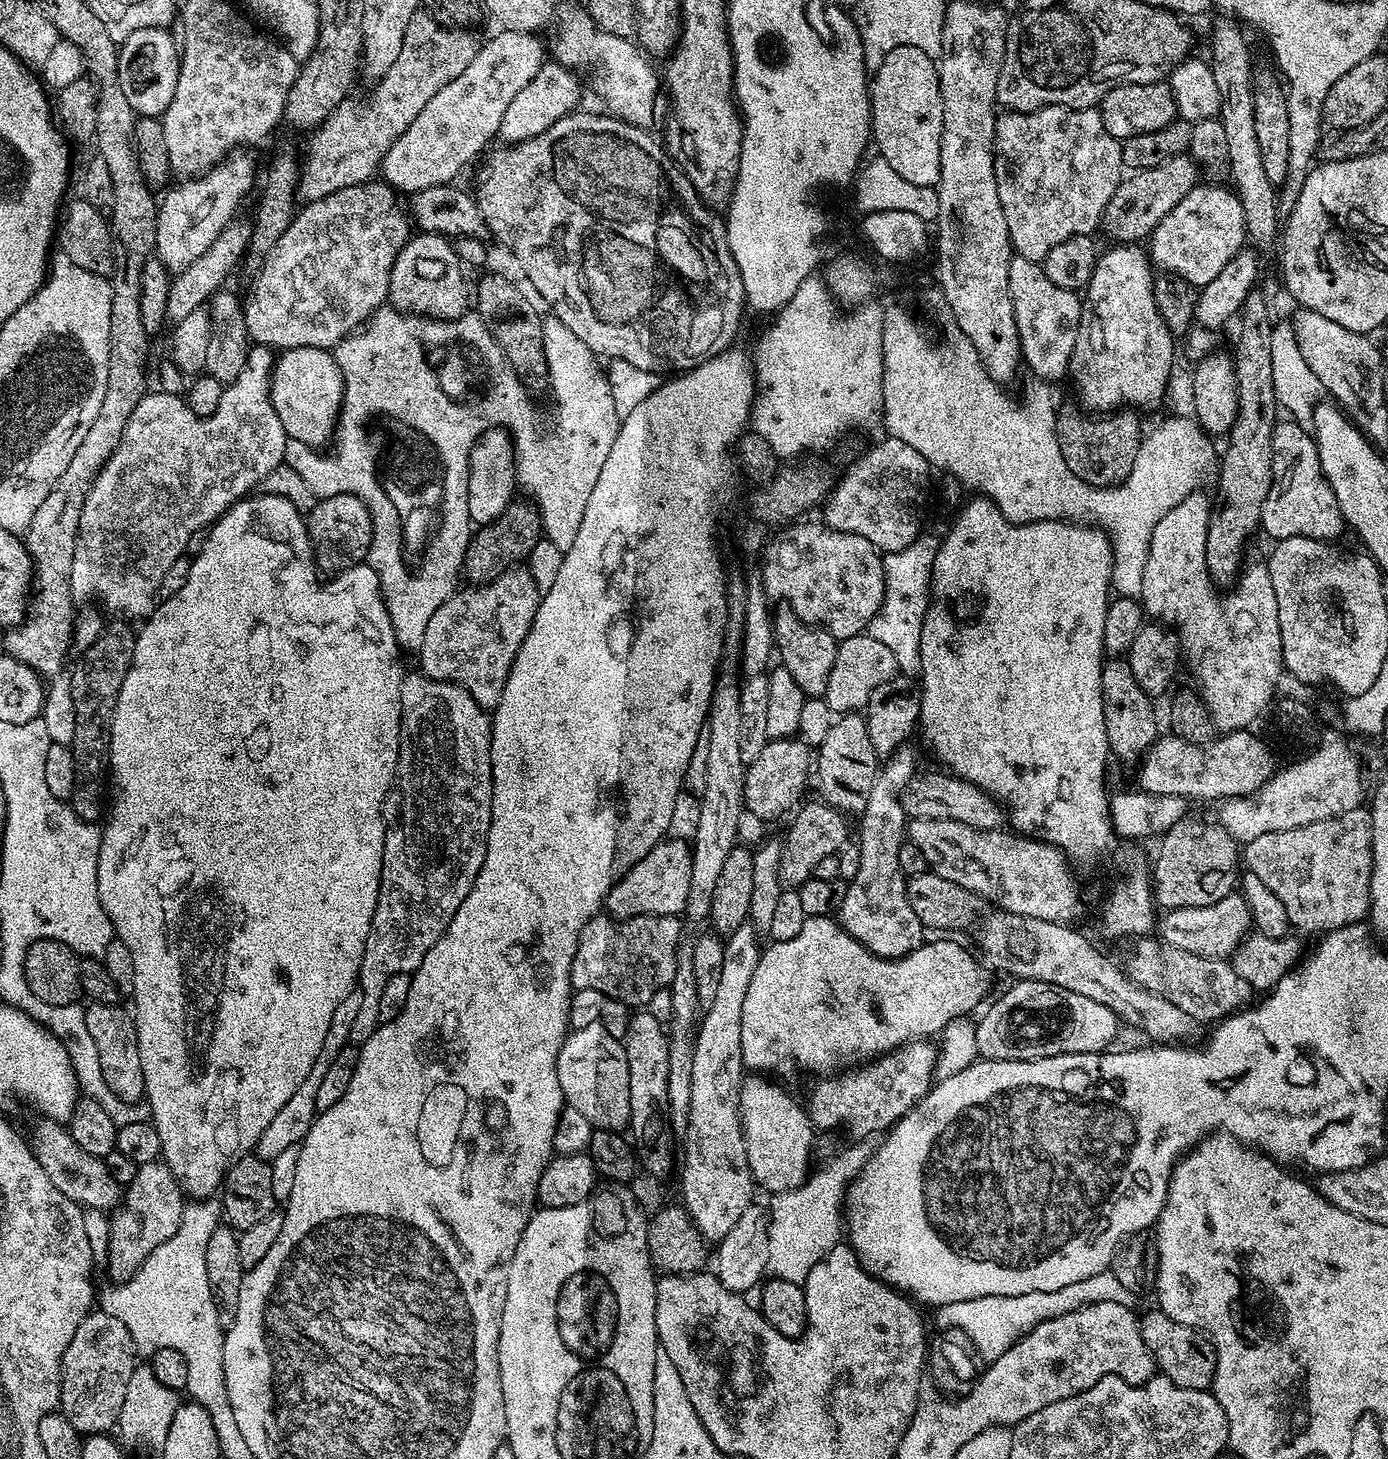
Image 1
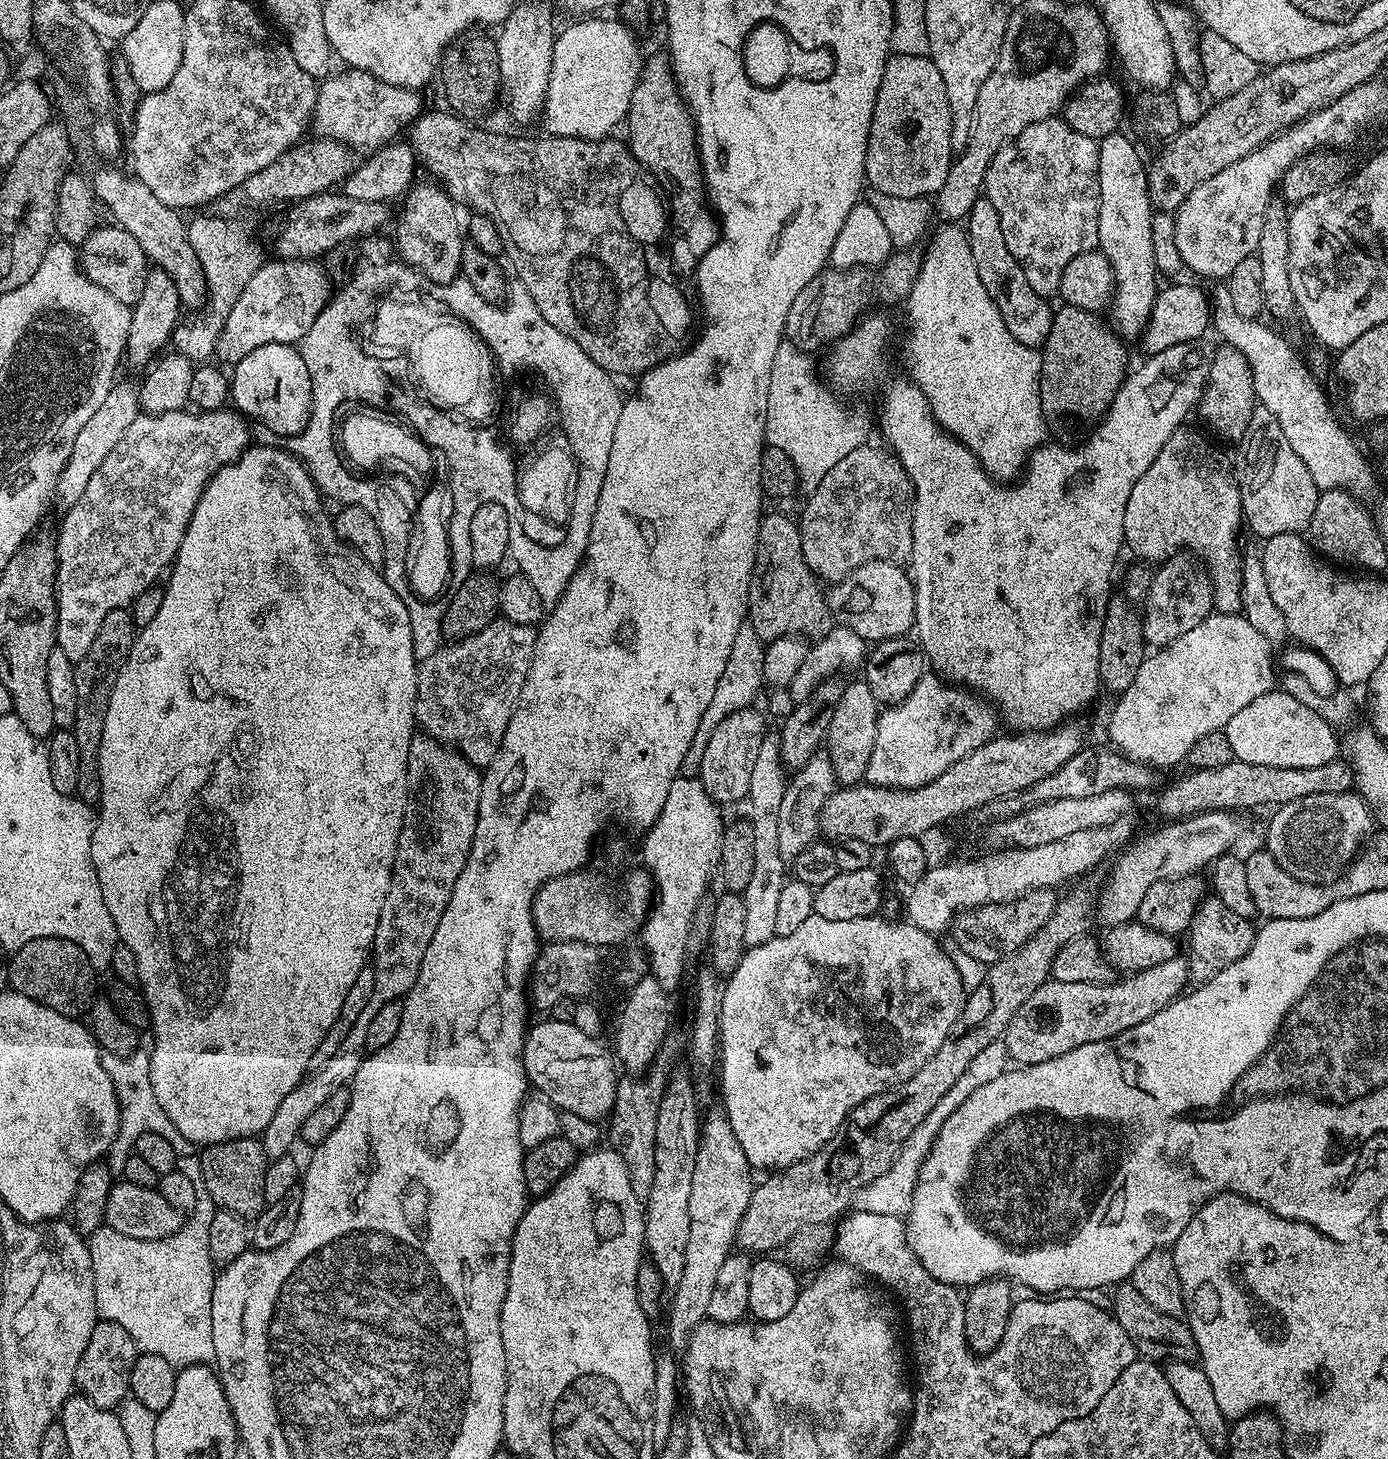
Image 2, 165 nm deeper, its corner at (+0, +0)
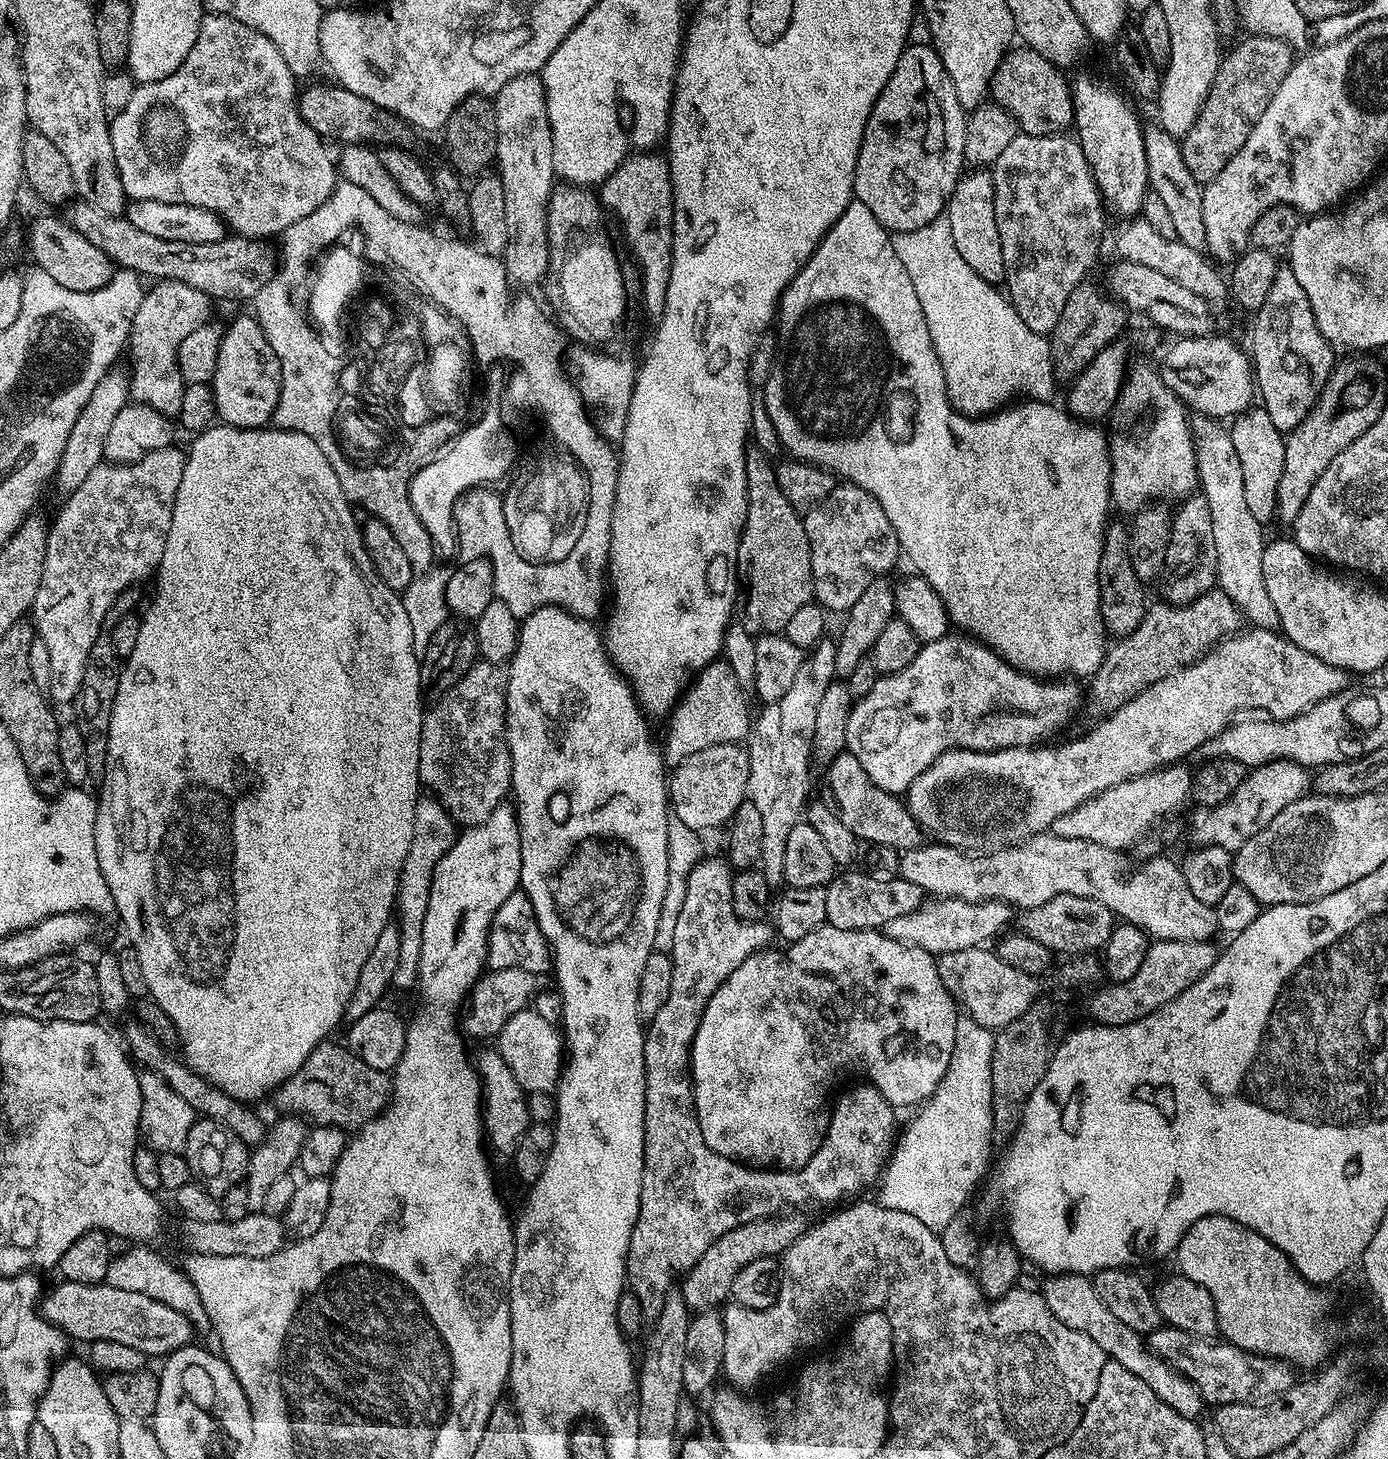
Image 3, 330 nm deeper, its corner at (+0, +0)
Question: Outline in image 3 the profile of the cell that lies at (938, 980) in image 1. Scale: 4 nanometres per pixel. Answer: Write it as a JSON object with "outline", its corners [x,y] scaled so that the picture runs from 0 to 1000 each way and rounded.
{"outline":[[[596,635],[581,640],[581,643],[570,645],[566,650],[568,650],[566,653],[544,653],[537,657],[537,659],[535,659],[535,662],[532,662],[532,665],[529,665],[529,668],[526,668],[526,670],[523,670],[523,673],[520,673],[520,676],[517,676],[517,679],[514,679],[506,695],[506,700],[503,700],[503,709],[500,709],[499,715],[499,752],[506,780],[509,785],[512,785],[512,788],[518,792],[538,798],[540,801],[570,802],[584,796],[594,781],[595,760],[598,757],[597,748],[599,746],[599,740],[607,732],[617,732],[623,735],[626,737],[623,738],[635,750],[635,753],[638,753],[643,759],[651,761],[656,757],[663,758],[671,754],[682,736],[682,731],[684,731],[684,722],[687,722],[690,689],[676,668],[675,656],[672,653],[642,644],[634,637],[604,637]]]}

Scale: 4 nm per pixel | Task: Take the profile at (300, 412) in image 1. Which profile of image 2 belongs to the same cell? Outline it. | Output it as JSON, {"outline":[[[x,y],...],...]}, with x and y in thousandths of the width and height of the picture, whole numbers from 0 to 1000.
{"outline":[[[195,236],[180,240],[180,243],[166,253],[166,274],[174,285],[182,289],[185,288],[197,298],[204,300],[215,298],[225,284],[223,254],[220,254],[220,248],[218,248],[217,239],[209,236]]]}

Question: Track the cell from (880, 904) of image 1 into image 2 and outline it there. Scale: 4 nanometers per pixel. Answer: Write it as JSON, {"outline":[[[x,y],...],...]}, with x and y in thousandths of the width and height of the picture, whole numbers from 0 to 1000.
{"outline":[[[667,462],[663,469],[648,483],[638,485],[633,492],[633,500],[630,503],[630,517],[627,517],[627,525],[622,535],[632,540],[661,540],[673,536],[676,531],[684,528],[687,522],[696,520],[705,511],[713,509],[718,504],[719,488],[710,478],[688,469],[681,467],[677,463]]]}

